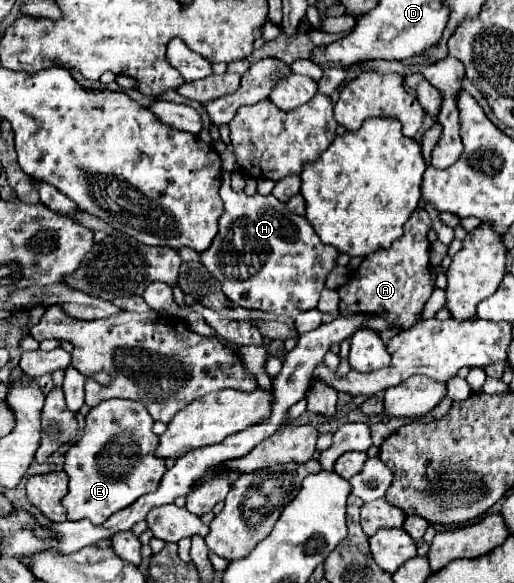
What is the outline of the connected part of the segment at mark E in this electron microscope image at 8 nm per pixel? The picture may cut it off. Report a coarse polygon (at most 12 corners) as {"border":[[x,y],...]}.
{"border":[[141,402],[91,408],[65,456],[67,520],[105,522],[157,490]]}

